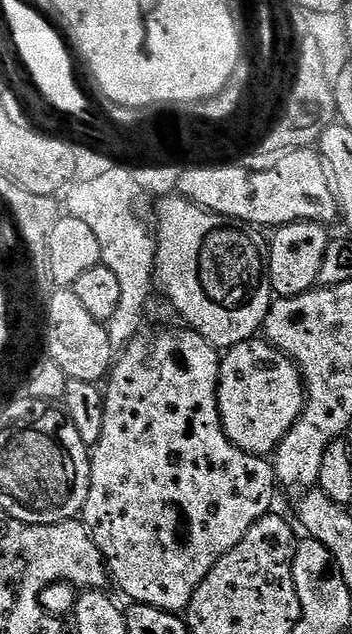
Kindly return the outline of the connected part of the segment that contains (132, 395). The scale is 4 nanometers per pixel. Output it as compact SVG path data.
M182 329L183 331L159 331L156 335L146 335L140 333L136 335L133 342L128 347L122 348L118 352L117 358L114 360L113 366L105 380L105 390L103 391L103 408L105 409L105 425L101 425L101 437L95 443L93 450L90 452L91 457L91 484L89 485L89 497L85 501L81 512L81 522L89 529L89 533L93 537L93 541L97 545L97 549L102 553L103 559L107 562L107 574L112 584L116 583L131 603L144 603L145 605L153 605L157 609L165 609L176 613L186 612L189 601L193 597L193 593L197 589L197 585L201 585L201 581L205 581L205 577L209 573L209 569L213 569L213 565L217 565L217 561L221 561L221 557L225 557L225 553L229 553L232 549L243 540L245 533L249 533L249 529L253 529L253 525L261 517L265 517L272 510L271 507L275 503L275 491L277 492L277 480L275 477L275 468L262 455L250 455L241 449L237 449L237 445L233 445L233 441L229 441L229 437L223 428L223 422L219 416L219 365L221 362L220 348L215 347L209 341L205 341L205 337L201 337L197 332L190 329Z

